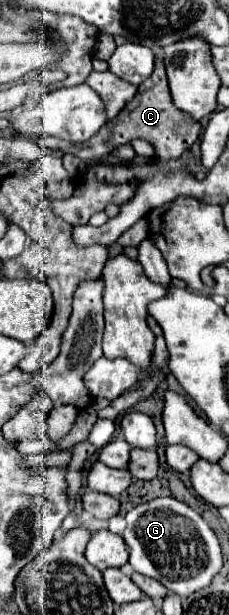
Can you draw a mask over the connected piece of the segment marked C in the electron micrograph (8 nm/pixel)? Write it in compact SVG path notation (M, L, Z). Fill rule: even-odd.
M156 58L154 74L138 86L138 96L120 112L118 118L110 120L94 138L90 138L84 144L70 144L68 140L58 140L58 138L52 138L52 136L40 136L38 144L46 150L58 150L60 148L62 152L76 154L82 162L90 162L90 160L98 162L102 156L110 154L120 144L128 144L134 138L142 138L142 140L148 140L148 142L154 144L156 158L168 160L168 158L174 158L174 156L182 156L182 152L188 150L198 140L200 130L202 130L200 122L196 122L186 112L174 108L164 64L162 64L160 58ZM172 114L174 114L174 124L172 124Z

